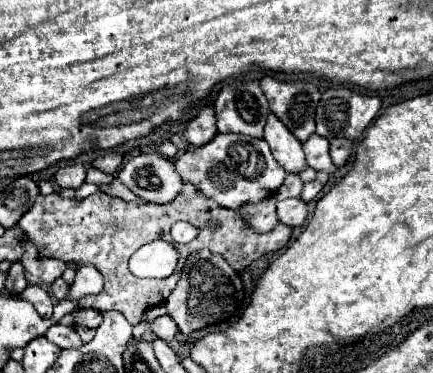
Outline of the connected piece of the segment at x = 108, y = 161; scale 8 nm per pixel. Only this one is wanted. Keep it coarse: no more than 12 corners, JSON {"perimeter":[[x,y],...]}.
{"perimeter":[[121,154],[99,156],[93,166],[103,172],[115,174],[121,166]]}

